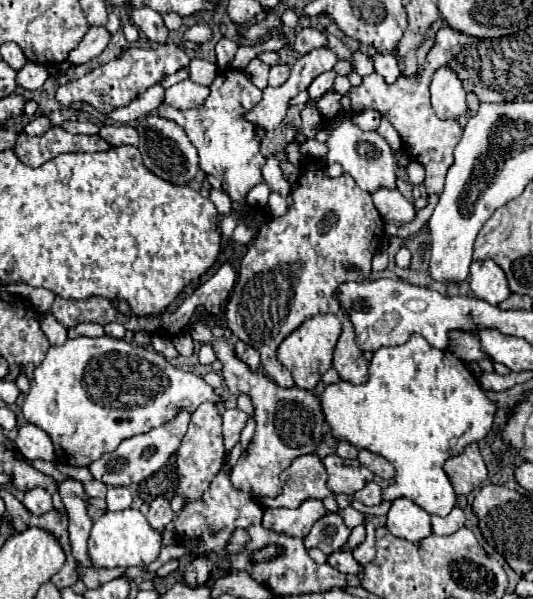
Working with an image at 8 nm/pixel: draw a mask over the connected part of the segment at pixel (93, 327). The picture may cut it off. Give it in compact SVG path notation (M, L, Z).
M87 322L87 324L79 324L79 326L73 326L69 330L69 338L79 338L79 336L103 336L103 326L101 324L93 324L93 322Z

